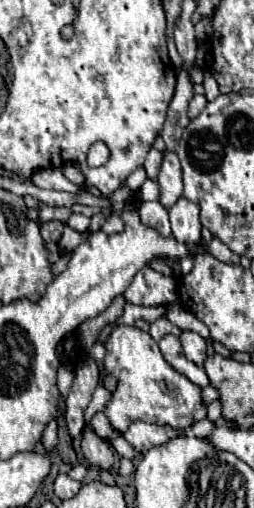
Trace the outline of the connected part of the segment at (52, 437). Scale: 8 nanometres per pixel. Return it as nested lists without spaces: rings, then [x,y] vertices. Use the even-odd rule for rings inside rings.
[[[52,419],[52,421],[46,425],[44,435],[42,435],[42,441],[44,441],[46,451],[50,453],[50,451],[52,451],[52,447],[56,445],[56,419]]]

